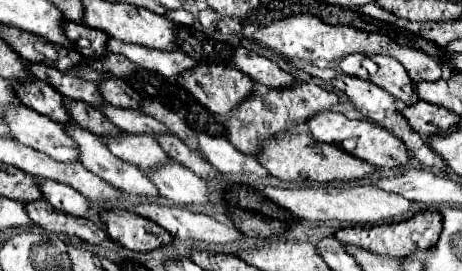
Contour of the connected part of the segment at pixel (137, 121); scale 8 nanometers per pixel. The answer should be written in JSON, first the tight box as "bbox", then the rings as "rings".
{"bbox":[101,103,165,135],"rings":[[[105,103],[105,107],[101,107],[101,111],[121,131],[127,131],[127,133],[147,133],[147,135],[165,133],[165,127],[161,127],[161,123],[157,123],[157,119],[145,115],[139,109],[121,109],[121,107]]]}

